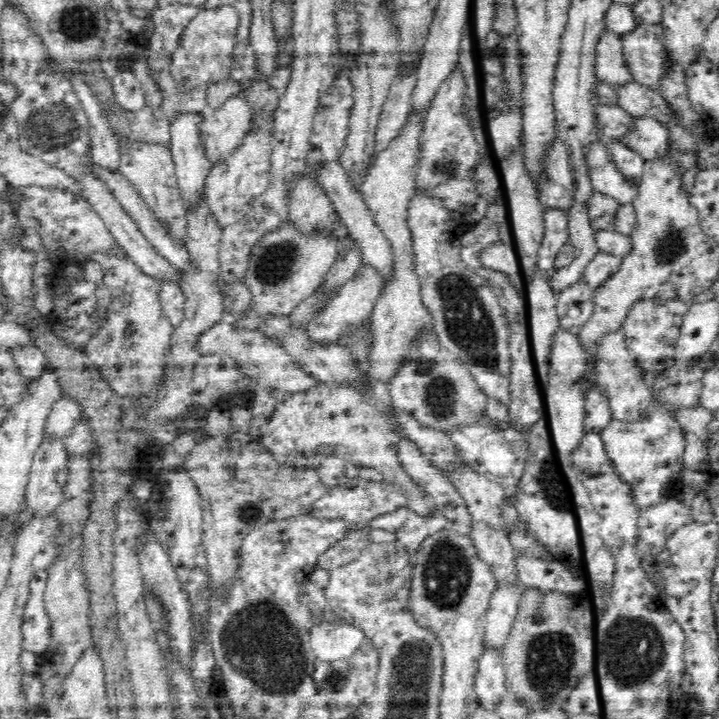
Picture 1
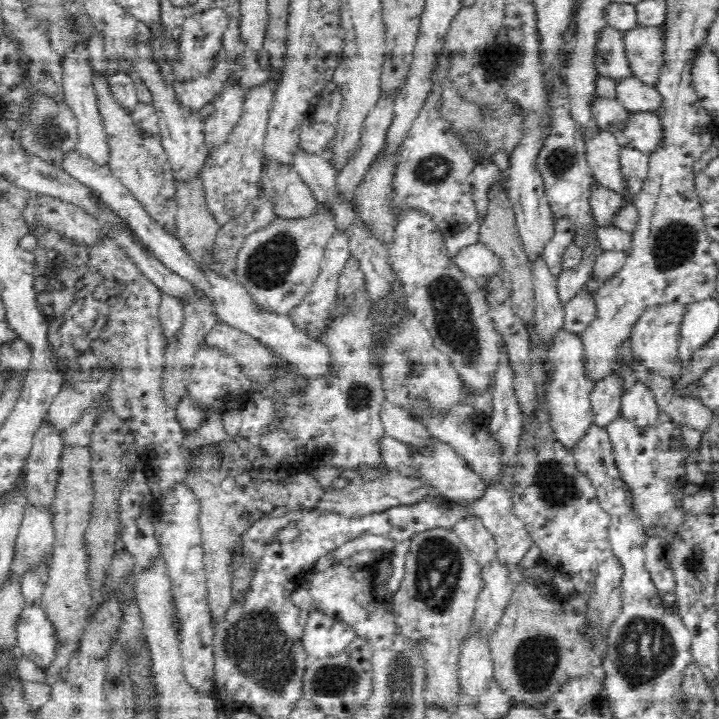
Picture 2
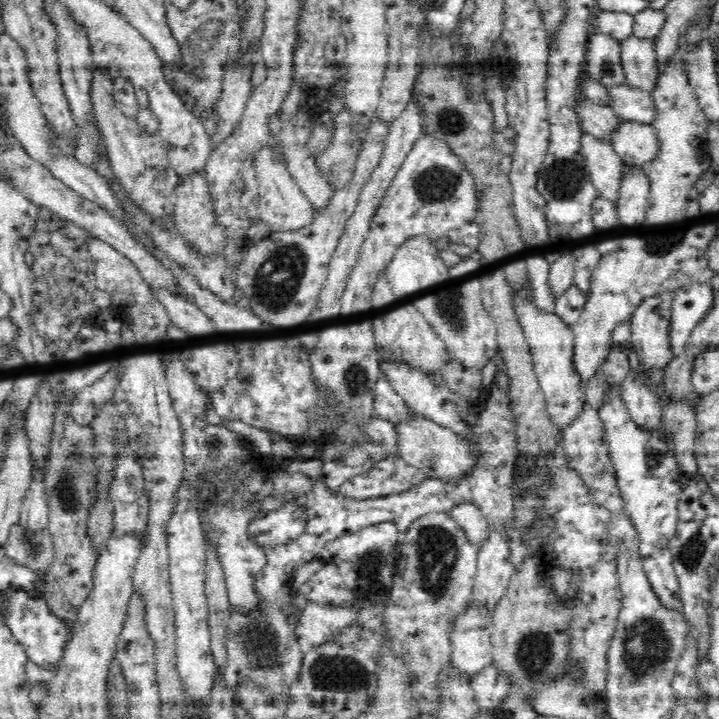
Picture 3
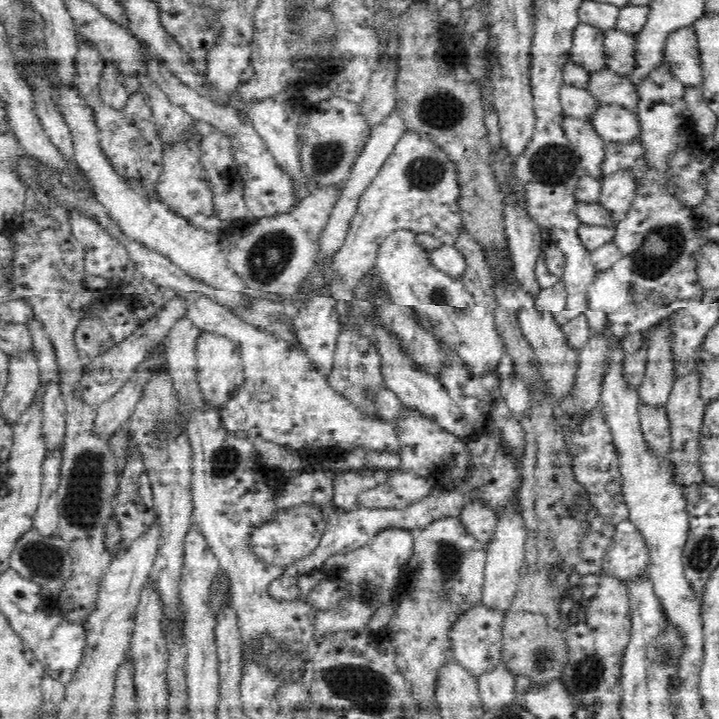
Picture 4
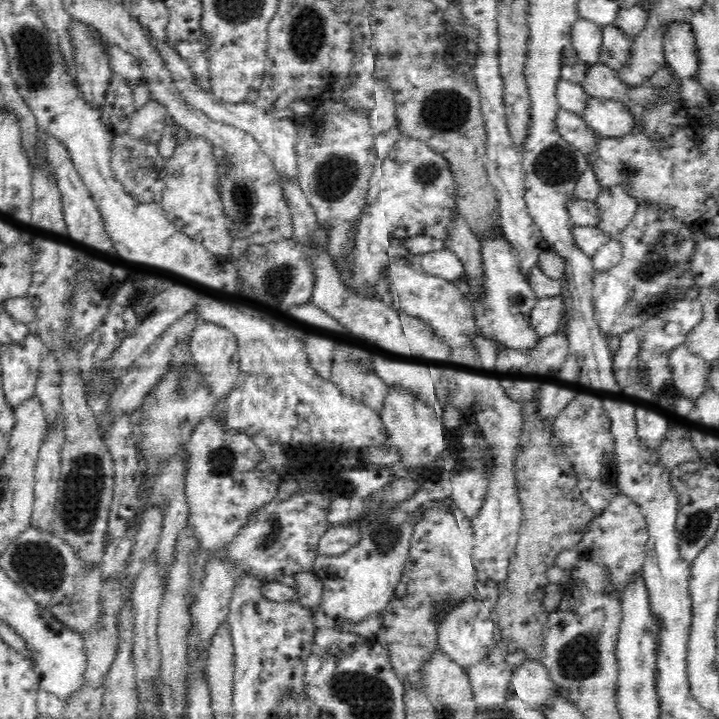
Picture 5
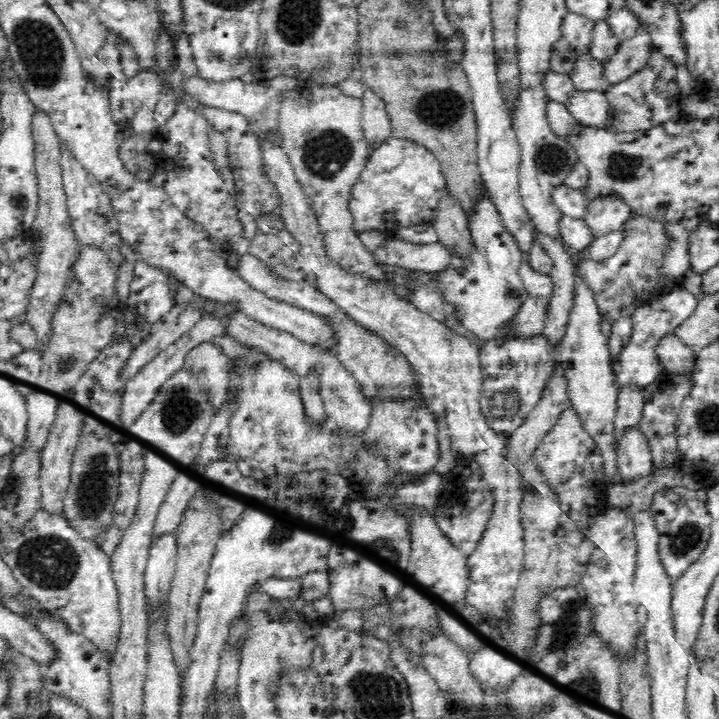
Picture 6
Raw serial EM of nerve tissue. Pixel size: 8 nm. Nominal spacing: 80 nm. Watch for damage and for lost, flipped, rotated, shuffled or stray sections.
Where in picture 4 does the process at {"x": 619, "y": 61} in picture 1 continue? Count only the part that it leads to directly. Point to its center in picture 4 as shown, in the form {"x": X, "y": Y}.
{"x": 588, "y": 47}

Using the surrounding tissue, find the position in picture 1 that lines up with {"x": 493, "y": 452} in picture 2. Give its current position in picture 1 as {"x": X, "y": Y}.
{"x": 504, "y": 450}

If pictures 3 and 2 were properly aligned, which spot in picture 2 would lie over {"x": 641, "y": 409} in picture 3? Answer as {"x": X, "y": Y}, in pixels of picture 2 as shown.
{"x": 643, "y": 420}

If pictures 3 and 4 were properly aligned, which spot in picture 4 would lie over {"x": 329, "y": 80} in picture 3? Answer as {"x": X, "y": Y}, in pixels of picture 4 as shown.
{"x": 318, "y": 72}

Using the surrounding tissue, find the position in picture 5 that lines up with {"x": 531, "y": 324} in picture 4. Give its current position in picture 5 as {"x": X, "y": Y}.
{"x": 515, "y": 328}

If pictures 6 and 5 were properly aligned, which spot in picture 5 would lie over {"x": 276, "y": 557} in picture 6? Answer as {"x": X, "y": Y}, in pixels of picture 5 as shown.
{"x": 264, "y": 565}

